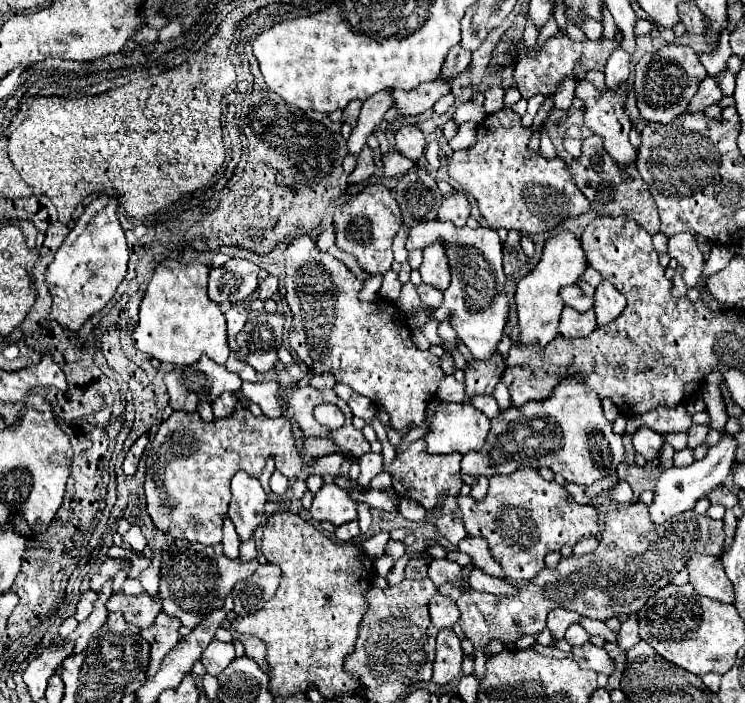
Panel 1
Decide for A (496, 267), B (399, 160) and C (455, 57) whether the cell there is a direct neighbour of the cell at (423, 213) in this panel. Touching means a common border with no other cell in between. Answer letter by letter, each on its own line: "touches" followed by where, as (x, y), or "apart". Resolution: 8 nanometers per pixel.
A: touches (422, 223)
B: touches (407, 172)
C: apart

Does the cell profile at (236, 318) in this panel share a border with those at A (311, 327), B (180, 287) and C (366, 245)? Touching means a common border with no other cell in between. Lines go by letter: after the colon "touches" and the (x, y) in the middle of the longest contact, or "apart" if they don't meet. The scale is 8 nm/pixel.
A: apart
B: touches (225, 331)
C: apart

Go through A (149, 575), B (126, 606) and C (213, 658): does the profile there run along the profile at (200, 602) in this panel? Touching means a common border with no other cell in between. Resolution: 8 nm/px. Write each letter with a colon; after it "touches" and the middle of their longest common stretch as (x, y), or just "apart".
A: touches (160, 573)
B: touches (160, 603)
C: apart

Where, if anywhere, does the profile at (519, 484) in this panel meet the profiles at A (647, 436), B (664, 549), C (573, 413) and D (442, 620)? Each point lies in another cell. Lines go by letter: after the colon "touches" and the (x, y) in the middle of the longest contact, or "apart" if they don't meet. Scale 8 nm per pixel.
A: apart
B: touches (534, 577)
C: touches (514, 471)
D: apart

